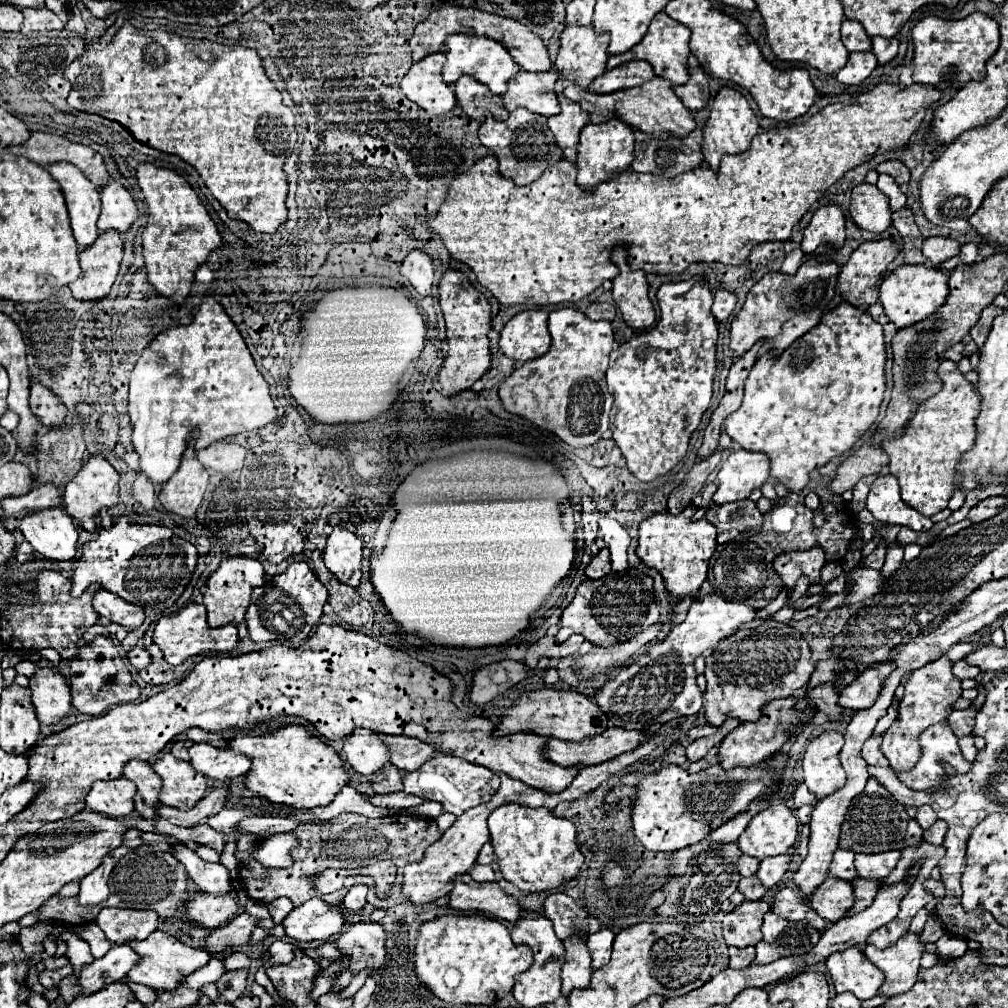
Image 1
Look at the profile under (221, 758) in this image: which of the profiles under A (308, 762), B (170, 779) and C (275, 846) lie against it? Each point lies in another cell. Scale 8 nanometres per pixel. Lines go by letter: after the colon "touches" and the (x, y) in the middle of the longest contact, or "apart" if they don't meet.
A: touches (243, 754)
B: touches (197, 771)
C: apart

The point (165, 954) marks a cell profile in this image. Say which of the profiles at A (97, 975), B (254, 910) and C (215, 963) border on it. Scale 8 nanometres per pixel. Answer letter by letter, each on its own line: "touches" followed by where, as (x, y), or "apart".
A: touches (138, 962)
B: apart
C: touches (198, 968)

